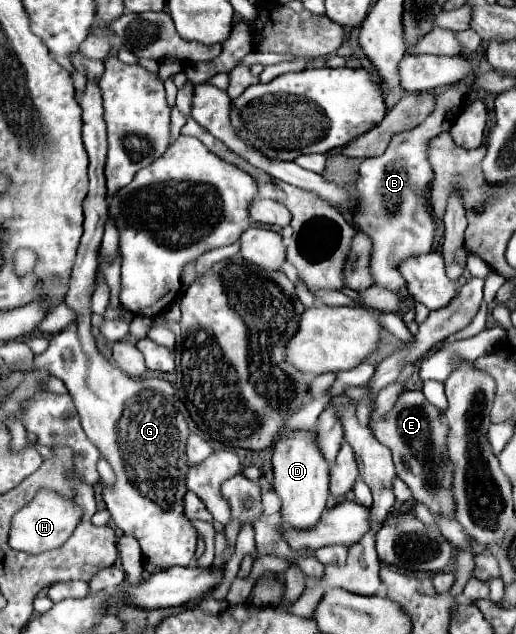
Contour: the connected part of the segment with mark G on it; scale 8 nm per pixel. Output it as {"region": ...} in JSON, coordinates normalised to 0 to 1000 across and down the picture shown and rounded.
{"region":[[[169,126],[153,161],[161,174],[161,227],[172,243],[172,306],[161,319],[165,369],[157,375],[134,461],[126,479],[149,502],[99,533],[95,549],[68,562],[64,580],[87,580],[130,609],[157,659],[169,691],[196,710],[223,744],[223,763],[200,767],[200,789],[215,820],[238,842],[254,842],[273,858],[277,877],[300,896],[366,893],[378,880],[382,836],[355,811],[355,782],[362,776],[362,719],[359,700],[366,672],[351,653],[351,634],[328,603],[308,596],[258,599],[231,580],[211,574],[188,552],[176,524],[176,464],[188,432],[188,397],[203,366],[207,338],[207,293],[203,293],[203,249],[207,211],[200,189],[196,142],[184,126]]]}

